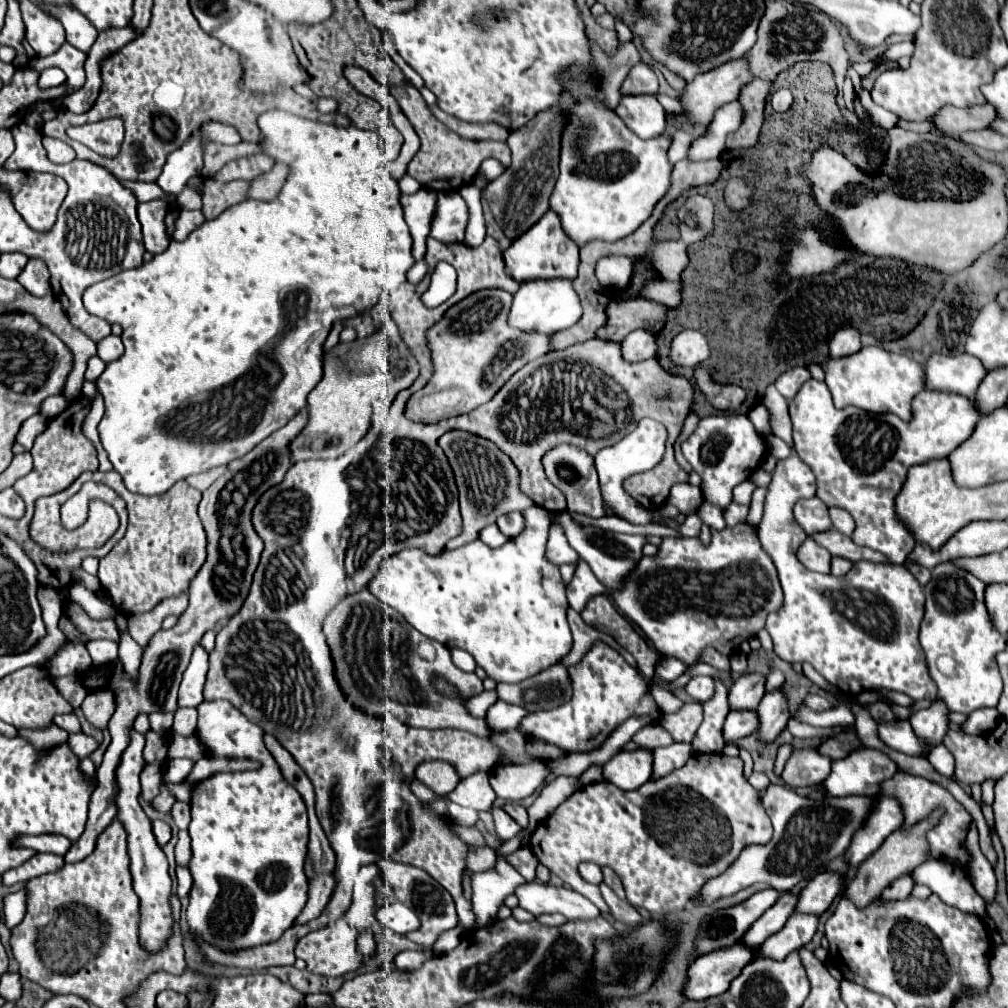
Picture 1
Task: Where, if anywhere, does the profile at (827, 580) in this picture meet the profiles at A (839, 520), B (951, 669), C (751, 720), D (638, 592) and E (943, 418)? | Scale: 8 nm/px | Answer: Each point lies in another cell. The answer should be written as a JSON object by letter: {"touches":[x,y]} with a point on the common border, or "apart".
{"A":"apart","B":{"touches":[921,646]},"C":"apart","D":{"touches":[777,575]},"E":{"touches":[808,467]}}

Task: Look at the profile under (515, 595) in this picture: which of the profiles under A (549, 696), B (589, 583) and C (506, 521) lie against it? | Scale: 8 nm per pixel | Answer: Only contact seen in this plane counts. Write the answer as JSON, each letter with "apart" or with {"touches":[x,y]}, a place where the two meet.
{"A":{"touches":[528,677]},"B":{"touches":[566,598]},"C":{"touches":[521,527]}}

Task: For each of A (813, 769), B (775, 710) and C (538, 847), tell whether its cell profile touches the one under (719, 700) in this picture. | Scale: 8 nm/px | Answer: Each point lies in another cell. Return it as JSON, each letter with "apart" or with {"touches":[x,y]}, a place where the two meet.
{"A":"apart","B":"apart","C":{"touches":[708,752]}}

